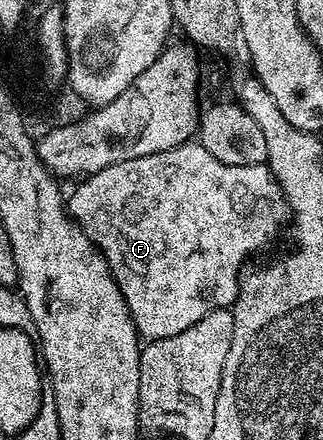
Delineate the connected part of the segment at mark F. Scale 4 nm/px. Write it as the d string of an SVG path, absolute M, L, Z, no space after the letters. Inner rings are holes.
M197 140L180 143L178 147L170 148L164 152L156 152L155 155L141 156L140 159L112 164L110 167L104 168L103 171L83 177L78 183L80 183L79 186L71 194L68 194L68 213L77 222L78 227L93 240L98 251L105 256L108 268L124 296L126 307L130 310L139 335L149 341L175 336L176 333L191 328L198 320L202 320L213 310L233 307L238 298L240 275L244 270L242 265L253 254L258 254L265 246L273 244L274 237L277 236L278 229L282 226L282 217L285 219L288 214L285 197L278 187L276 179L270 175L269 166L265 164L261 166L224 164L220 160L216 160L216 156L212 156L212 152L208 152L208 148L204 148Z

